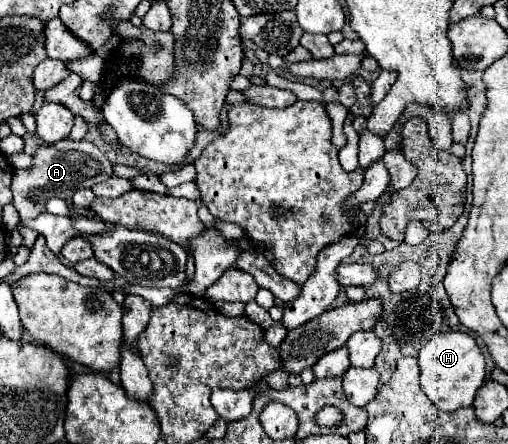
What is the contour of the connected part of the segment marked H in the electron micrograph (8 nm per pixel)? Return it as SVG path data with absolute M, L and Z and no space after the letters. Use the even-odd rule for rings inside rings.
M462 331L432 337L418 353L418 367L422 391L436 407L446 413L452 413L460 407L472 407L476 391L486 377L486 359L482 355L482 349L472 335Z

